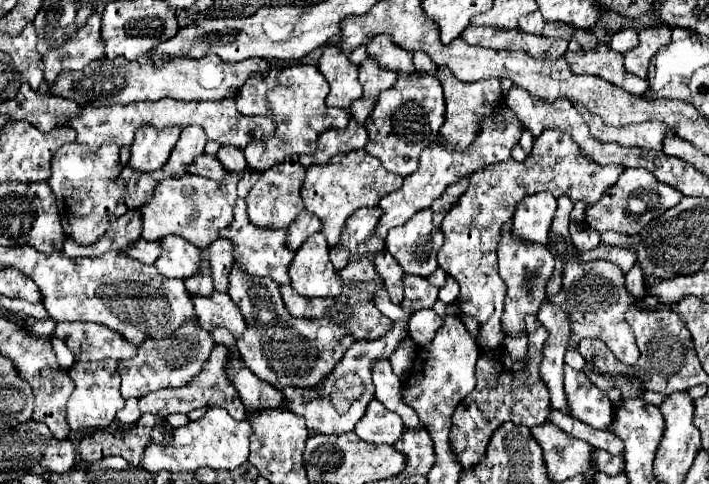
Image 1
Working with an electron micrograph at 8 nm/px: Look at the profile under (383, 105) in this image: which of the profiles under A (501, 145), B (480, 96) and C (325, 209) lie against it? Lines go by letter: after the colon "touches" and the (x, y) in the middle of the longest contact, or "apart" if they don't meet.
A: touches (418, 158)
B: touches (443, 97)
C: touches (382, 164)

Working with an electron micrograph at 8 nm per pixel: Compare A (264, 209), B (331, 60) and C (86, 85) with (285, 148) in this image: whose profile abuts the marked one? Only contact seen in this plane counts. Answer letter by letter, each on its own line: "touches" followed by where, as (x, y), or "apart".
A: touches (280, 162)
B: touches (328, 92)
C: touches (254, 76)

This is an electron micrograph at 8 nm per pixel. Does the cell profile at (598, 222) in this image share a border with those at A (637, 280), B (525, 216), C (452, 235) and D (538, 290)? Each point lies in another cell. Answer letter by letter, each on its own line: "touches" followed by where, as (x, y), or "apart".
A: apart
B: apart
C: touches (608, 189)
D: apart

